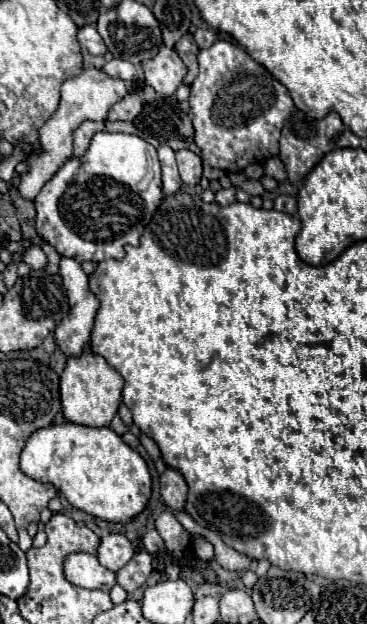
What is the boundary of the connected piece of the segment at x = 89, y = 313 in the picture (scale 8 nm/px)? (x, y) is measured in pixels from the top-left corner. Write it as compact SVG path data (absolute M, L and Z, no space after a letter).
M61 258L59 260L59 274L63 276L63 284L67 288L67 298L71 302L71 310L69 314L61 320L61 324L55 328L55 338L59 348L67 354L67 356L79 356L79 352L85 348L85 344L91 338L91 330L93 330L93 322L95 322L95 314L99 310L99 300L97 296L91 292L89 288L89 278L83 272L81 264L71 260L71 258Z

